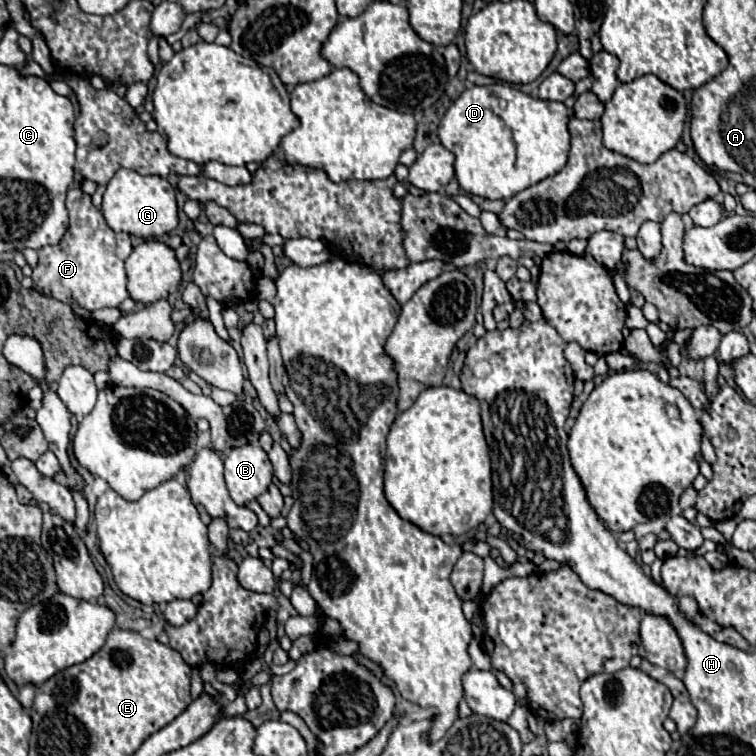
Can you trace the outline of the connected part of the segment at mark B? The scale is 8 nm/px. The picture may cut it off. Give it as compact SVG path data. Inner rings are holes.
M261 446L233 448L225 458L225 482L235 504L243 506L267 492L273 480L273 466Z

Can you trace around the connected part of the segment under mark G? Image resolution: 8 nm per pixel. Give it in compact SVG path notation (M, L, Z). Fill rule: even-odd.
M127 168L117 170L115 176L109 180L107 190L103 194L101 212L105 222L115 232L127 232L145 240L169 234L179 224L175 188L161 176L141 176L135 170Z

